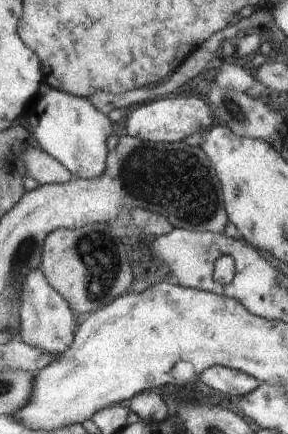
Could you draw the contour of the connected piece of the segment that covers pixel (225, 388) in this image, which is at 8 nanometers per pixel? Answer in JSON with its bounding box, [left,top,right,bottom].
[199,366,260,400]

